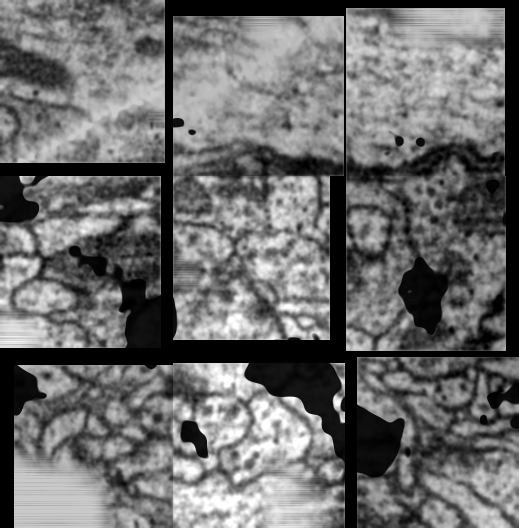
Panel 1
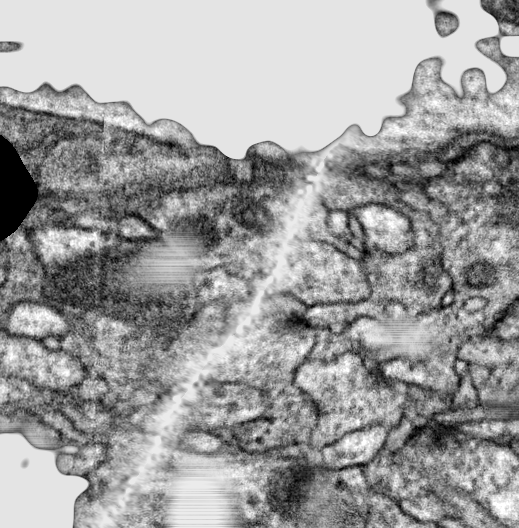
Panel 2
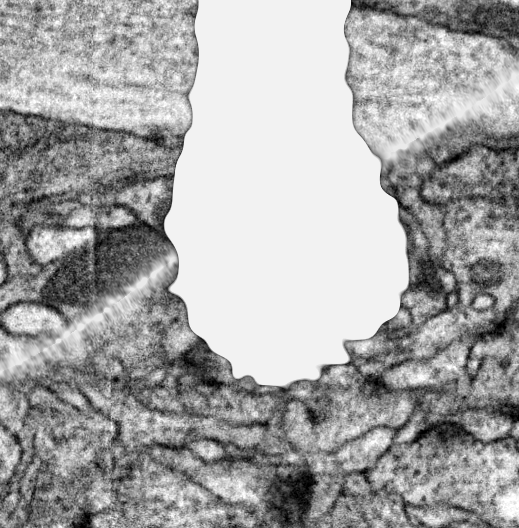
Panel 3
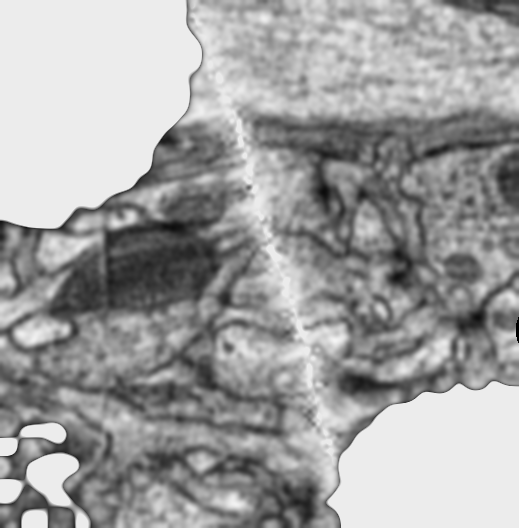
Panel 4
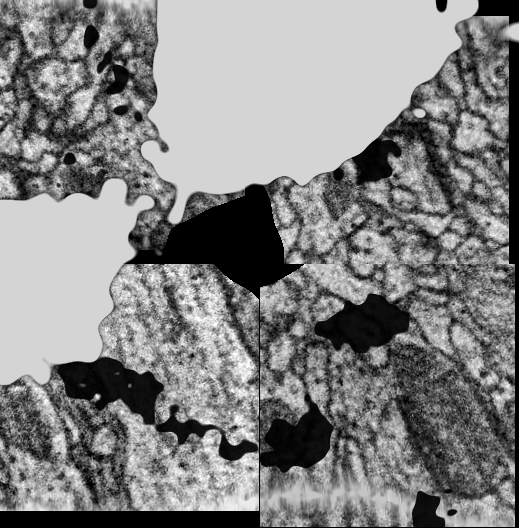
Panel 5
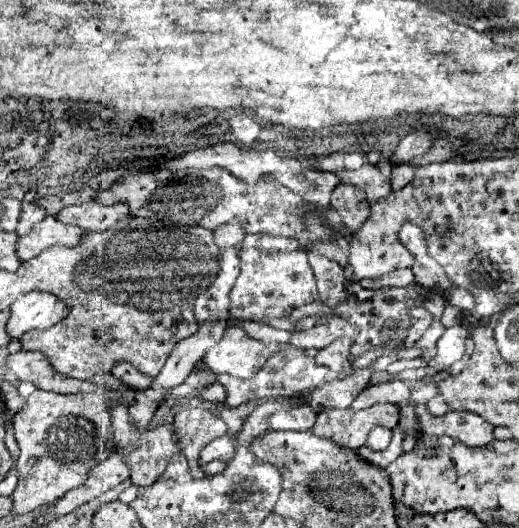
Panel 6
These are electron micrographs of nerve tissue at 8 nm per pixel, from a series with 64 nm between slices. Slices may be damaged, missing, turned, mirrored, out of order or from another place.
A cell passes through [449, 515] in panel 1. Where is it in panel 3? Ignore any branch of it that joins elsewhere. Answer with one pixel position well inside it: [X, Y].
[431, 519]

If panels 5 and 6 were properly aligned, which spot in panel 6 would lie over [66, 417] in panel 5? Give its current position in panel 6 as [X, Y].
[207, 158]

